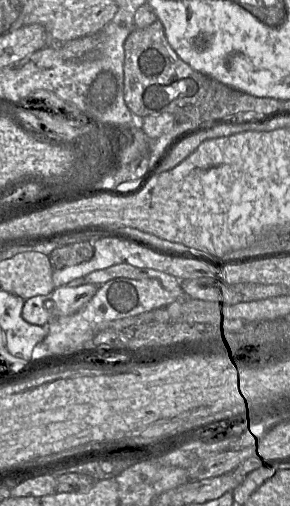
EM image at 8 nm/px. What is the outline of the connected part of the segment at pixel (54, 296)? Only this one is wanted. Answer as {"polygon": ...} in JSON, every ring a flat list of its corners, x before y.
{"polygon":[[95,284,56,287,47,295,25,300,22,317,30,324,42,326,53,317,72,315,91,300,98,288]]}

